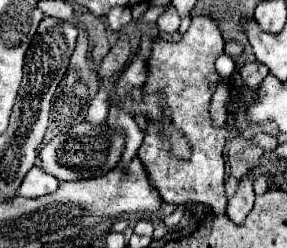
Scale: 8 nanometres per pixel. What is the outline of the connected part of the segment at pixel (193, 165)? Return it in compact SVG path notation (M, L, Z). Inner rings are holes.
M208 16L192 18L192 26L182 36L180 42L166 42L156 38L152 48L152 58L148 62L148 80L142 86L144 92L164 92L168 108L172 112L172 124L184 132L192 146L190 160L178 160L170 156L168 142L160 138L156 124L150 124L150 132L144 136L144 144L138 150L142 164L158 188L160 196L168 204L180 202L202 202L208 204L218 216L226 214L226 196L224 196L224 160L222 148L228 138L226 128L214 128L208 106L216 88L218 72L214 68L216 58L224 52L224 38L216 22Z

